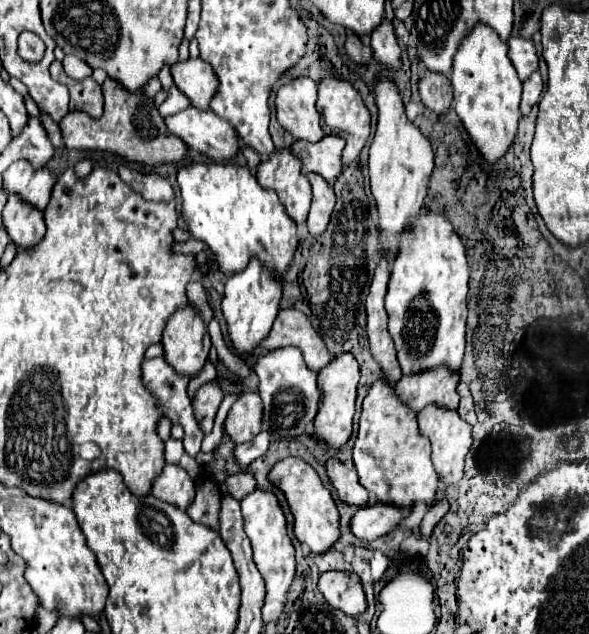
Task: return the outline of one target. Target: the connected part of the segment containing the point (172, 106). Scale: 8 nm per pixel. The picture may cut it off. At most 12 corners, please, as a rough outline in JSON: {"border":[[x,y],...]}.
{"border":[[173,84],[158,107],[162,117],[190,106],[190,100]]}

